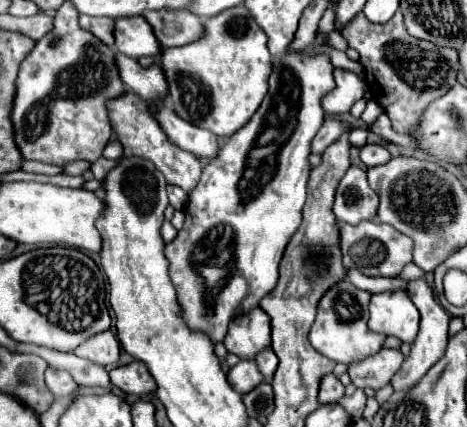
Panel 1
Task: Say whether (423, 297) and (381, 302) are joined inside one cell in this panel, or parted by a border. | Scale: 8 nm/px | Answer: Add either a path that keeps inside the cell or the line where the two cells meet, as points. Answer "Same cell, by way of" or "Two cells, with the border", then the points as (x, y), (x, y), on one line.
Two cells, with the border (405, 290), (408, 292), (410, 299), (416, 304), (421, 315), (418, 336), (411, 344)

